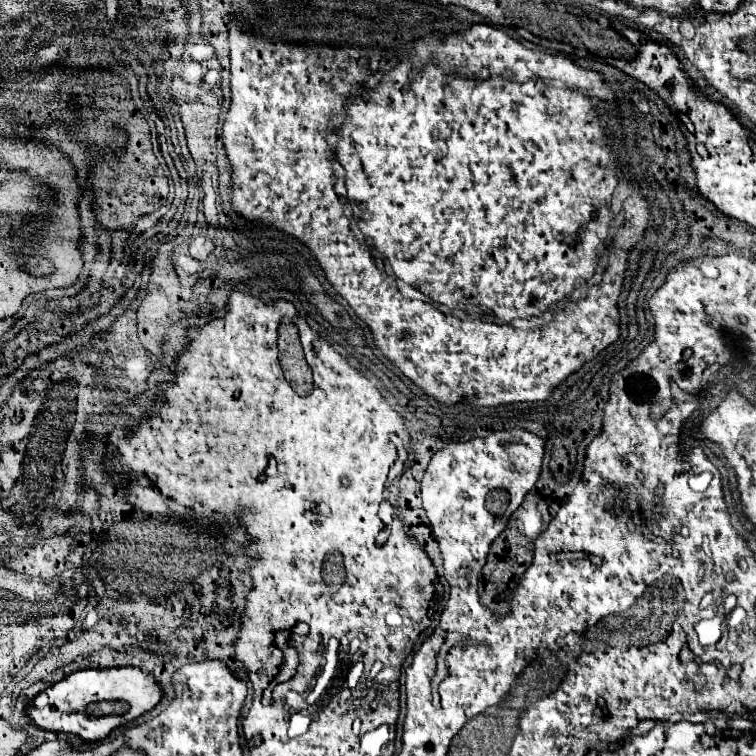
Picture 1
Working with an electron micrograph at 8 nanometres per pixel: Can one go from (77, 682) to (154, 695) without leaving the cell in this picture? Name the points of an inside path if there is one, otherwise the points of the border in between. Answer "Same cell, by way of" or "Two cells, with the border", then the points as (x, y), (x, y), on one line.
Same cell, by way of (115, 677)

